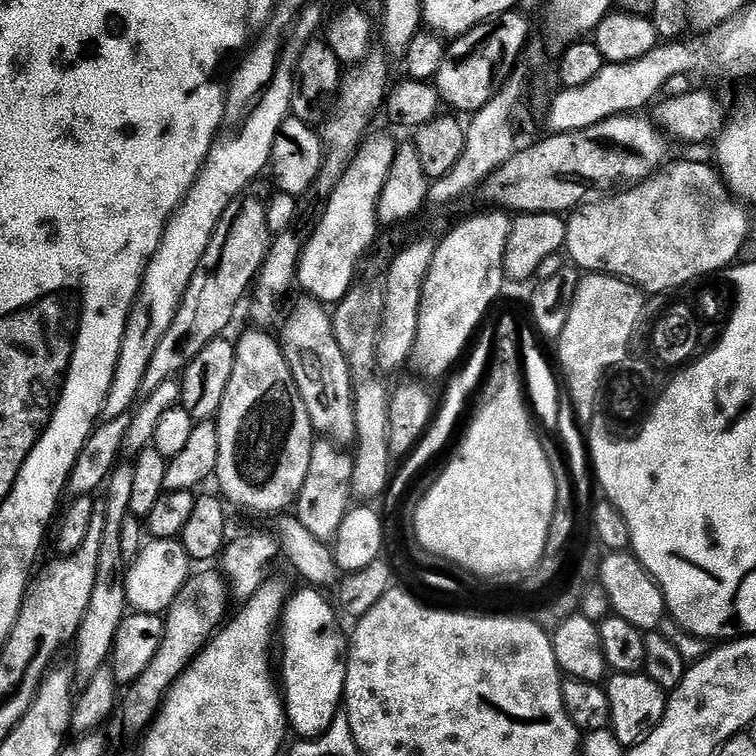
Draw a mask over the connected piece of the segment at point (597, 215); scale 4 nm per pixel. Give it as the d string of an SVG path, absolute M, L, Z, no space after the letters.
M680 160L677 164L668 162L659 170L645 175L639 182L625 187L628 189L625 192L618 193L617 196L608 196L605 200L594 201L593 204L581 203L566 220L568 225L566 252L571 263L588 274L607 274L618 276L621 280L628 280L648 294L667 294L674 288L683 288L686 282L696 280L699 276L708 276L711 272L718 272L722 268L735 265L738 260L736 255L739 254L740 247L748 240L748 216L743 212L745 209L737 203L732 193L729 192L728 186L724 183L719 171L711 163L708 164L699 164L696 160Z

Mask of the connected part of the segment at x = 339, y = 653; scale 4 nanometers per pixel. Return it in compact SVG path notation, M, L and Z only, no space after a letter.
M304 586L304 589L300 593L293 595L291 599L287 601L286 609L282 617L282 636L284 632L284 680L282 676L282 695L284 697L284 703L286 705L286 711L288 713L288 722L293 733L297 732L297 737L300 738L320 738L323 737L323 732L331 726L336 720L336 712L341 711L342 701L344 699L344 675L348 669L348 662L346 659L346 632L340 629L340 624L336 621L336 616L338 617L338 612L335 607L330 603L328 605L328 600L323 596L323 591L317 590L312 586Z

